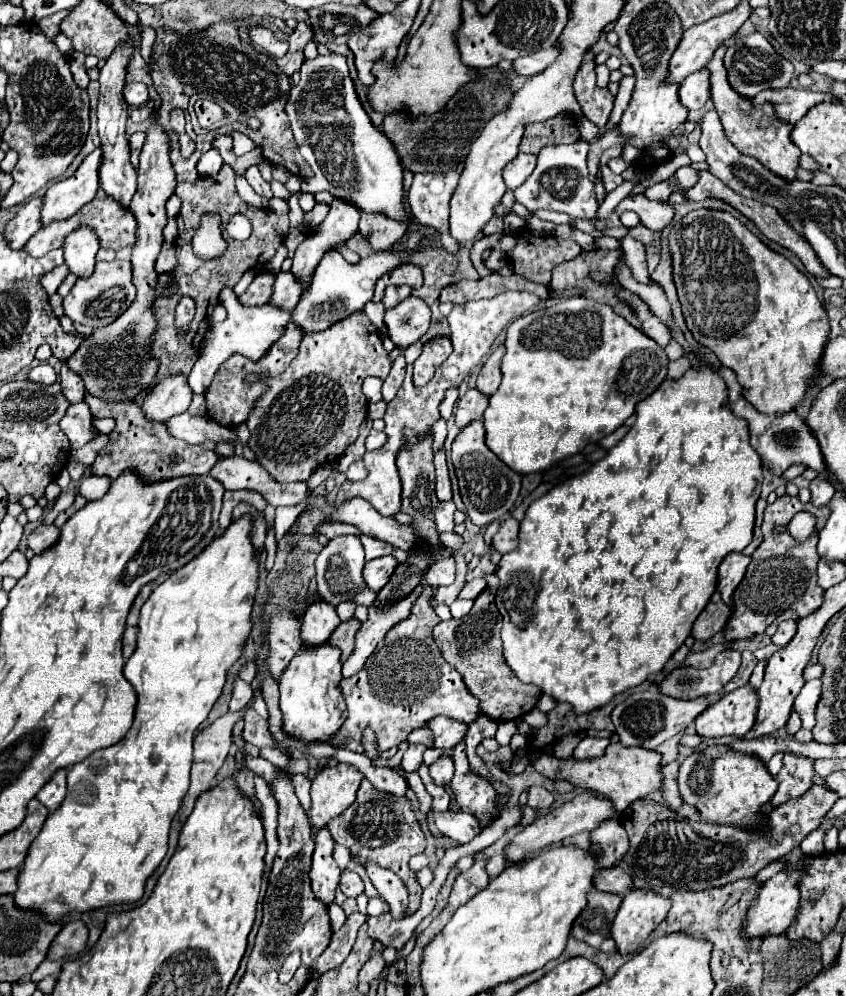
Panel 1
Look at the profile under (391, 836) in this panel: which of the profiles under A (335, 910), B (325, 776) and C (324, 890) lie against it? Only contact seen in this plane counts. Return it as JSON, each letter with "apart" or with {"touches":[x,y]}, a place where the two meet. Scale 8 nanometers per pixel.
{"A":"apart","B":{"touches":[349,806]},"C":{"touches":[331,834]}}

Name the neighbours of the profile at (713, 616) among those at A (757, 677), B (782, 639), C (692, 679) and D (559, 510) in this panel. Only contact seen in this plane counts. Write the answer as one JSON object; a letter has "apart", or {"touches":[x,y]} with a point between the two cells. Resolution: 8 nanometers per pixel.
{"A":"apart","B":"apart","C":"apart","D":{"touches":[701,612]}}

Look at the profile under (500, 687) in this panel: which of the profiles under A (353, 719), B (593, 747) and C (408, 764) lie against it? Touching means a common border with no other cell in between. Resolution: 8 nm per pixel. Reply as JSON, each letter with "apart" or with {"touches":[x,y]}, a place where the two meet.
{"A":{"touches":[454,669]},"B":"apart","C":"apart"}

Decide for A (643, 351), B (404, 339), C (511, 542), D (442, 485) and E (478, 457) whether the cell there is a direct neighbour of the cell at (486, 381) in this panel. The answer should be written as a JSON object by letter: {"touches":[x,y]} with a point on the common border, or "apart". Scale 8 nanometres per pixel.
{"A":{"touches":[501,370]},"B":"apart","C":"apart","D":"apart","E":"apart"}

